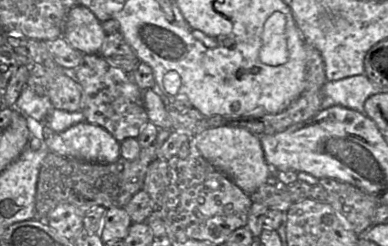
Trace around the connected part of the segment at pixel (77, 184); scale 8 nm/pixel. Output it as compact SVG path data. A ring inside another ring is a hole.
M150 145L141 148L136 159L127 160L121 156L113 163L88 162L50 152L43 161L37 182L37 218L46 219L47 214L59 204L70 204L84 215L96 206L106 209L125 207L133 195L143 189L147 169L160 147Z

